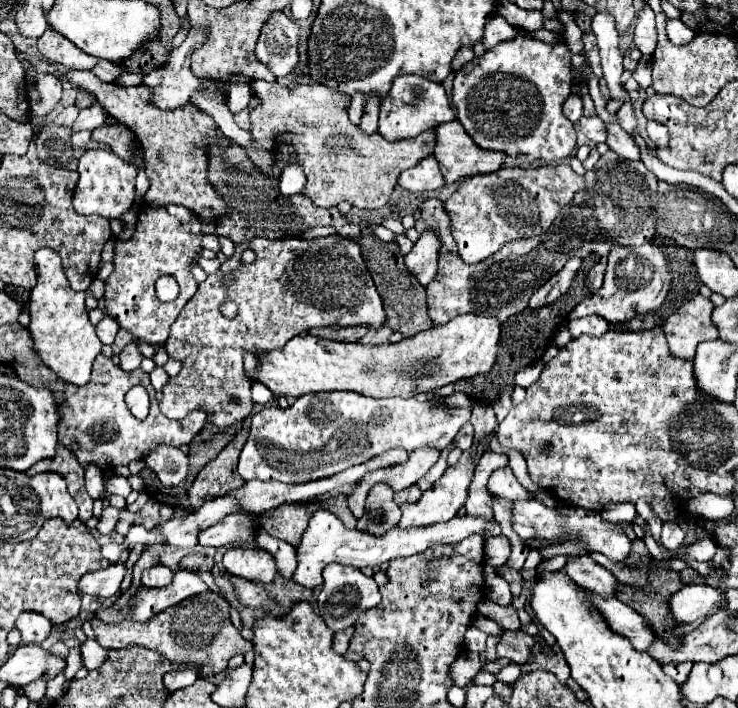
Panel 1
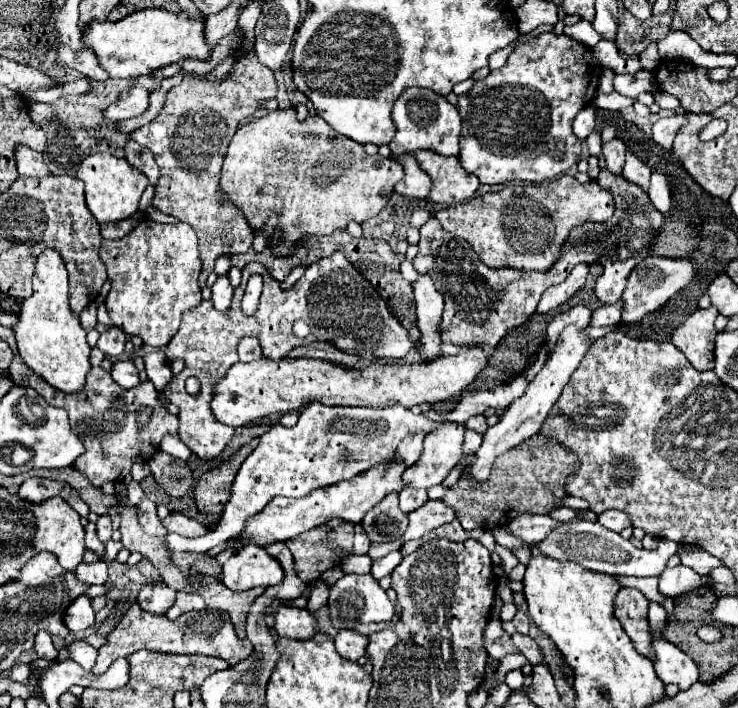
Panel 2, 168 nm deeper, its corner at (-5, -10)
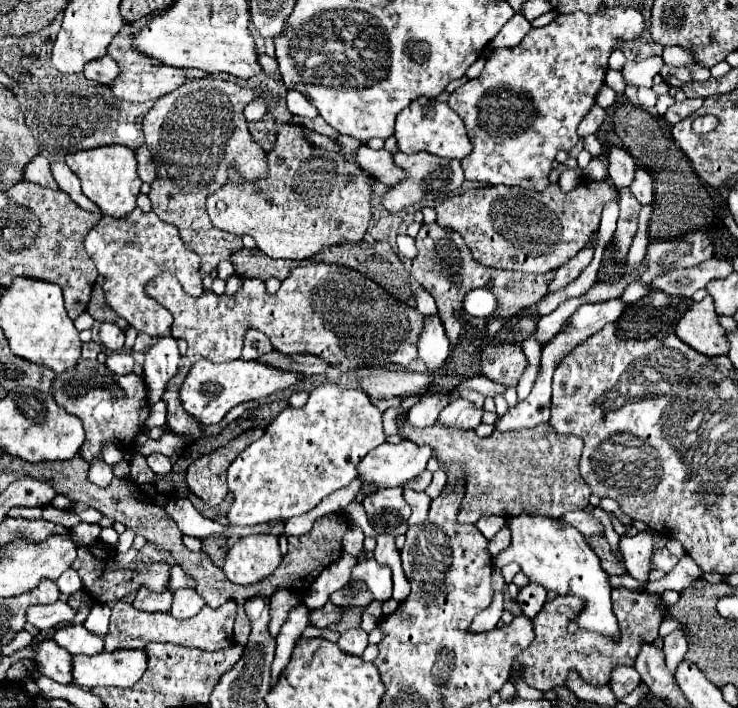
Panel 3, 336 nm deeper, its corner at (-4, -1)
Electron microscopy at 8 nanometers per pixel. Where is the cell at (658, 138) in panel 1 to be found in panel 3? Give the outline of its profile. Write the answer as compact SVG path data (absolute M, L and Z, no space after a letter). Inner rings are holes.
M685 99L683 103L675 103L675 105L671 105L669 111L667 111L663 117L665 117L667 123L675 125L675 123L683 121L685 117L689 117L689 115L691 115L697 107L701 107L701 105L703 105L703 99Z

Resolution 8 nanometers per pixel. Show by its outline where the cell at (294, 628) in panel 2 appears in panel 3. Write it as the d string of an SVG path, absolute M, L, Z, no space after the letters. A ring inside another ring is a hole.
M329 601L323 609L311 611L311 613L309 613L309 621L311 621L311 625L315 625L315 627L329 627L329 625L341 621L343 611L345 611L345 607L333 605L333 603Z

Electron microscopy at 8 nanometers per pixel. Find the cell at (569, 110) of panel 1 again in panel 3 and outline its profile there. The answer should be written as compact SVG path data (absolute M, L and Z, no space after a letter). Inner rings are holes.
M595 105L591 109L591 113L579 123L579 129L577 129L579 137L587 137L587 135L597 133L597 129L603 125L603 121L605 121L605 109L601 109L599 105Z

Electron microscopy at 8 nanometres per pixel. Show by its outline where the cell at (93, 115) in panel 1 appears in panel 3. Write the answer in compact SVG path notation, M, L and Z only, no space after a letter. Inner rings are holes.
M157 9L153 15L149 13L147 17L135 21L135 23L125 23L123 29L113 37L111 45L109 45L109 57L117 61L121 75L115 79L115 83L111 85L111 91L115 93L115 97L131 101L131 103L143 103L143 101L155 101L167 93L171 93L173 89L177 89L179 85L185 83L187 73L183 69L177 67L167 67L161 61L151 61L149 57L143 57L143 53L137 53L135 45L131 45L131 33L135 33L135 29L139 29L139 25L145 25L151 17L157 17L159 13L165 13L165 9Z

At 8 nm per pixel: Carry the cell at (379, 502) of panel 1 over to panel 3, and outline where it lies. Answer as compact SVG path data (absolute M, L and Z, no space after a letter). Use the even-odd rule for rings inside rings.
M391 487L365 497L363 507L375 533L389 533L393 537L405 535L409 505L405 503L401 491L401 487Z

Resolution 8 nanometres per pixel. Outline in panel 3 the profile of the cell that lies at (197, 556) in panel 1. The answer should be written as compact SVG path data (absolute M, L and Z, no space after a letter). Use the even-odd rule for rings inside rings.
M211 535L211 537L203 539L203 551L213 559L213 563L217 567L223 567L225 565L225 555L229 551L227 537L223 537L223 535Z

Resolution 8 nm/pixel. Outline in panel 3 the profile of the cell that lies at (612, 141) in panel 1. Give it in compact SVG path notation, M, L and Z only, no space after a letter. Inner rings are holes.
M637 169L635 181L631 183L631 191L641 205L649 205L653 201L653 179L651 179L651 175L643 169Z

